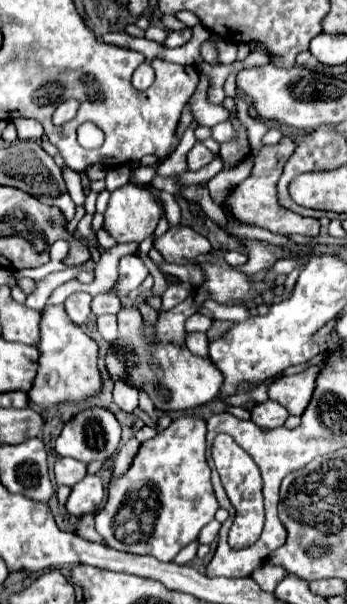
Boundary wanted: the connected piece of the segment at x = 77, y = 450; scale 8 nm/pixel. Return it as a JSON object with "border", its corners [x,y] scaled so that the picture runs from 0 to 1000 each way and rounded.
{"border":[[[265,674],[265,677],[231,680],[202,700],[190,700],[173,724],[161,727],[156,743],[179,757],[207,757],[254,770],[265,763],[323,760],[323,753],[340,743],[340,733],[346,733],[346,700],[334,697],[334,690],[300,674]]]}

